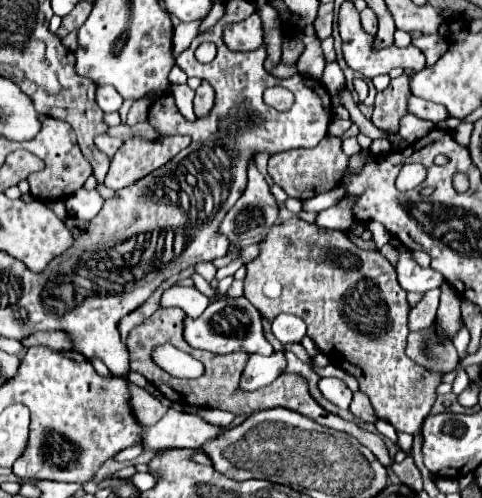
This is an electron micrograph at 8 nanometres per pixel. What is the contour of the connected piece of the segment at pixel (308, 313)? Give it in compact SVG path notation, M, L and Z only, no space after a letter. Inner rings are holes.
M292 216L284 224L276 224L274 228L270 228L268 234L258 242L258 248L258 258L244 264L248 270L244 278L244 296L270 322L282 312L302 318L308 326L308 336L314 340L316 348L336 366L346 362L346 372L358 380L360 390L370 398L374 414L380 420L390 422L398 432L406 432L412 436L420 434L420 426L430 414L430 408L438 396L436 388L442 384L444 374L432 372L412 362L404 352L406 336L410 332L410 304L406 300L406 292L396 280L394 266L380 252L358 248L346 232L324 230L314 222L304 222L298 216Z

